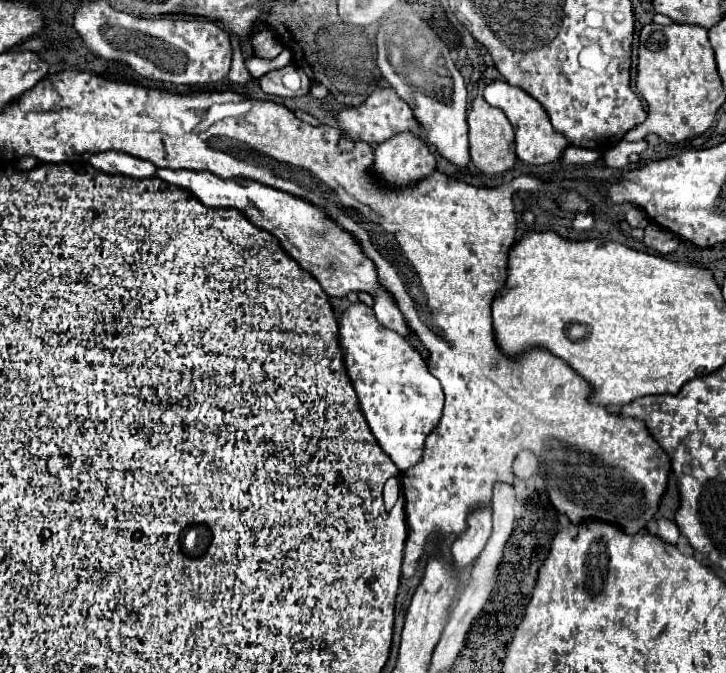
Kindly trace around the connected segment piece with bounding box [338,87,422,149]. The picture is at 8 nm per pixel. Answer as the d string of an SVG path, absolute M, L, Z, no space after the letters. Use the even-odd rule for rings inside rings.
M380 87L360 107L352 107L338 113L338 123L344 133L344 139L340 141L342 149L352 149L356 141L366 141L368 145L376 147L382 141L390 139L394 133L400 133L400 131L420 133L422 131L422 127L414 121L410 107L394 93L394 89L380 89Z

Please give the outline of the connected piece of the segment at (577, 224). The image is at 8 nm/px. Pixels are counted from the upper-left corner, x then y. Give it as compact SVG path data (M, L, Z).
M576 215L572 221L574 231L590 231L594 229L594 219L590 215Z

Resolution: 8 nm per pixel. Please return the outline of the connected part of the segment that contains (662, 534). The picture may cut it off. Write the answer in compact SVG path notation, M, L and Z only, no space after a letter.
M660 519L658 521L658 531L656 531L656 537L664 543L670 543L670 545L676 545L678 537L680 537L680 531L676 527L676 523L672 523L670 519Z

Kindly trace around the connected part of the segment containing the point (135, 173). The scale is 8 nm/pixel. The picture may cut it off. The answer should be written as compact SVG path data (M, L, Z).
M96 153L90 157L90 163L104 173L120 173L134 179L154 177L156 167L150 161L138 161L138 157L130 157L128 153Z

